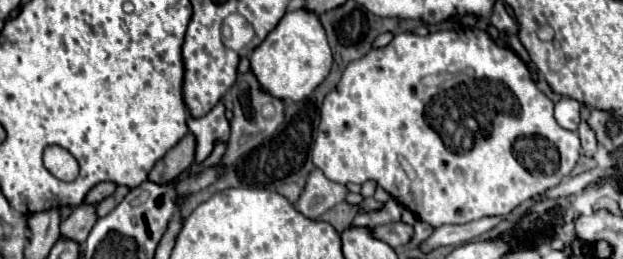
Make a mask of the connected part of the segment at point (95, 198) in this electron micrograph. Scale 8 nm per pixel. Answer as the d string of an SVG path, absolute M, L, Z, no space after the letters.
M111 181L97 183L97 185L91 189L91 195L87 195L85 203L99 203L99 201L103 201L105 197L109 197L115 189L117 189L117 185L115 185L115 183L111 183Z

